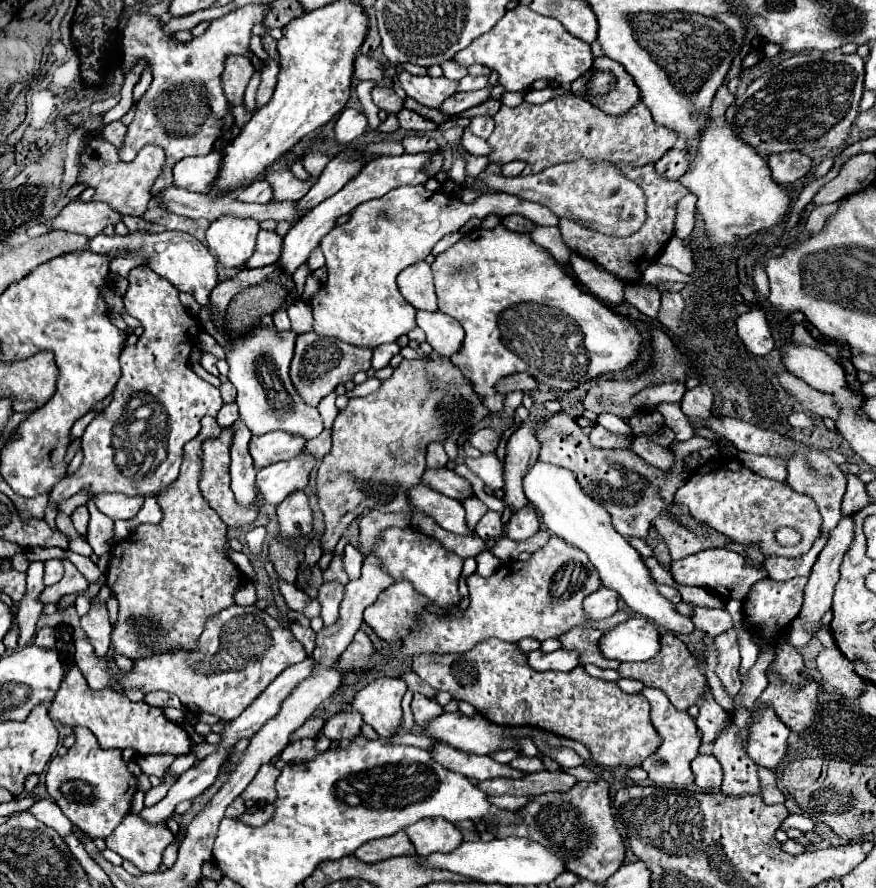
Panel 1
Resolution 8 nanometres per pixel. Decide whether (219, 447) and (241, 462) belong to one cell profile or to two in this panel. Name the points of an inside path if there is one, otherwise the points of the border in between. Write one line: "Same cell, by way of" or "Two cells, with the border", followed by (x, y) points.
Two cells, with the border (228, 429), (232, 435), (229, 473), (233, 493), (241, 507), (245, 507), (245, 509), (258, 508)

